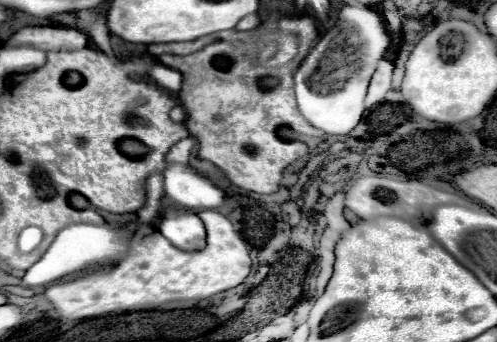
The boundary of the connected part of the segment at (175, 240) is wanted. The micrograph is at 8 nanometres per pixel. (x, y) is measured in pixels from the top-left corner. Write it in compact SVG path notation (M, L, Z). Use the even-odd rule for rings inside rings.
M167 209L159 231L181 251L199 251L205 247L205 227L197 213L187 209Z

